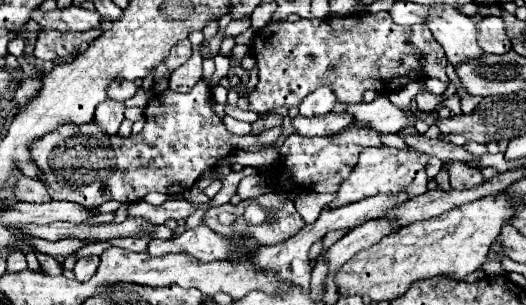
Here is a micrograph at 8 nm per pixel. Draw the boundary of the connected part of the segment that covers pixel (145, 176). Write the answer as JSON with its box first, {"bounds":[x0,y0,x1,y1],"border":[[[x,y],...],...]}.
{"bounds":[32,80,282,206],"border":[[[200,80],[188,94],[176,94],[176,92],[172,92],[172,90],[166,90],[166,92],[156,94],[156,96],[162,96],[162,98],[152,100],[152,102],[146,106],[146,110],[144,110],[144,114],[146,114],[146,126],[144,126],[144,130],[142,130],[140,134],[130,134],[128,138],[122,138],[120,134],[108,136],[108,132],[104,132],[96,122],[92,122],[92,124],[82,124],[80,128],[76,128],[74,124],[66,124],[64,128],[58,128],[56,132],[48,132],[48,136],[44,136],[44,140],[38,140],[36,144],[32,144],[32,160],[34,160],[34,164],[42,170],[40,182],[46,184],[46,188],[48,188],[52,200],[68,200],[68,202],[76,202],[76,204],[84,204],[84,206],[100,206],[100,204],[106,202],[106,200],[138,202],[138,200],[142,200],[148,192],[162,192],[162,194],[170,194],[170,196],[182,194],[184,190],[192,188],[194,182],[196,182],[206,170],[212,170],[214,166],[218,166],[232,150],[252,150],[252,152],[256,152],[258,148],[268,146],[268,144],[272,144],[274,140],[278,140],[278,136],[280,136],[280,132],[282,132],[280,128],[272,128],[272,130],[266,130],[266,132],[260,134],[260,136],[252,136],[252,134],[248,134],[248,136],[236,136],[236,134],[230,134],[230,132],[226,130],[224,122],[214,114],[214,110],[212,110],[212,100],[210,100],[210,88],[208,88],[202,80]]]}

